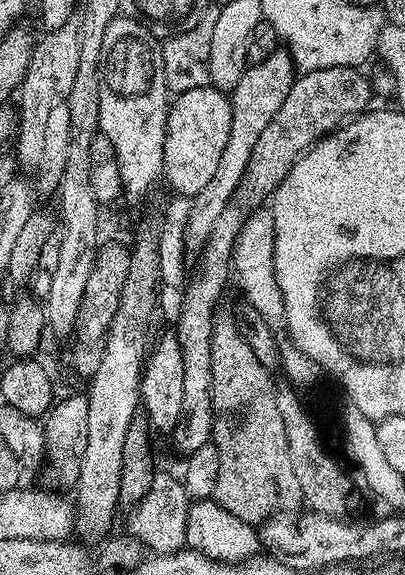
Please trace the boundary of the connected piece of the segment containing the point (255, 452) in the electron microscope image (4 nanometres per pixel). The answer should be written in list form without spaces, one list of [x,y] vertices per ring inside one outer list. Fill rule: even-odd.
[[[225,311],[213,319],[211,335],[211,383],[213,384],[213,436],[211,444],[219,451],[219,475],[215,479],[212,500],[231,511],[251,526],[258,526],[279,513],[293,513],[303,505],[299,479],[295,479],[295,467],[291,467],[291,455],[287,447],[287,427],[283,427],[283,415],[279,415],[278,386],[273,386],[263,362],[257,358],[253,345],[241,334],[237,321]]]

